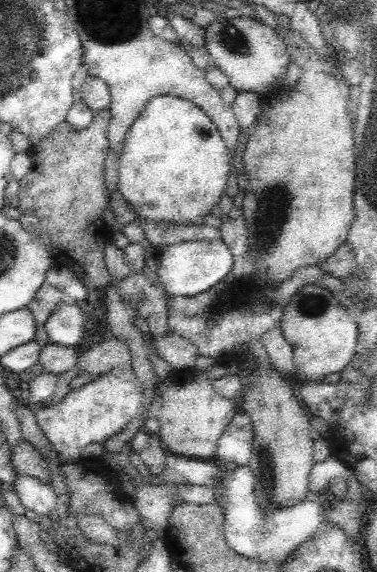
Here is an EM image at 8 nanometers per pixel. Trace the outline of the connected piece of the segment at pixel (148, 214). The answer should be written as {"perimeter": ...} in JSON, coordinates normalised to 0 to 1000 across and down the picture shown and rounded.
{"perimeter":[[[414,168],[395,175],[390,189],[334,234],[313,276],[310,334],[382,386],[462,393],[531,390],[541,378],[562,372],[602,329],[605,308],[621,301],[610,280],[613,267],[541,192],[472,168]]]}

